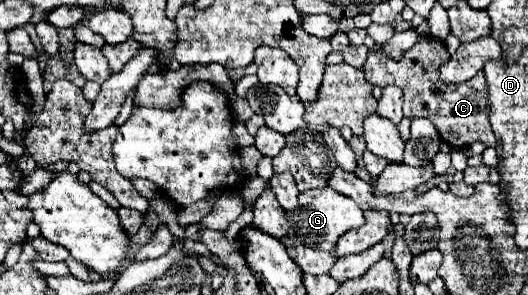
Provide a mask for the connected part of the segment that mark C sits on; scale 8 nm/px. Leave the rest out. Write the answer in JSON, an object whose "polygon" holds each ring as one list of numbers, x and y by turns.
{"polygon":[[422,35,418,43,404,51,400,59,392,59,386,53,370,51,364,65,366,81,370,85,386,87,396,85,404,93,404,117,418,119,426,117,436,127,440,139,454,149,466,149,474,141,482,141,486,147,496,147,496,137,488,123,488,85,484,73,480,71,472,81,462,85,446,85,440,81,440,65,450,57,442,41,430,35]]}

